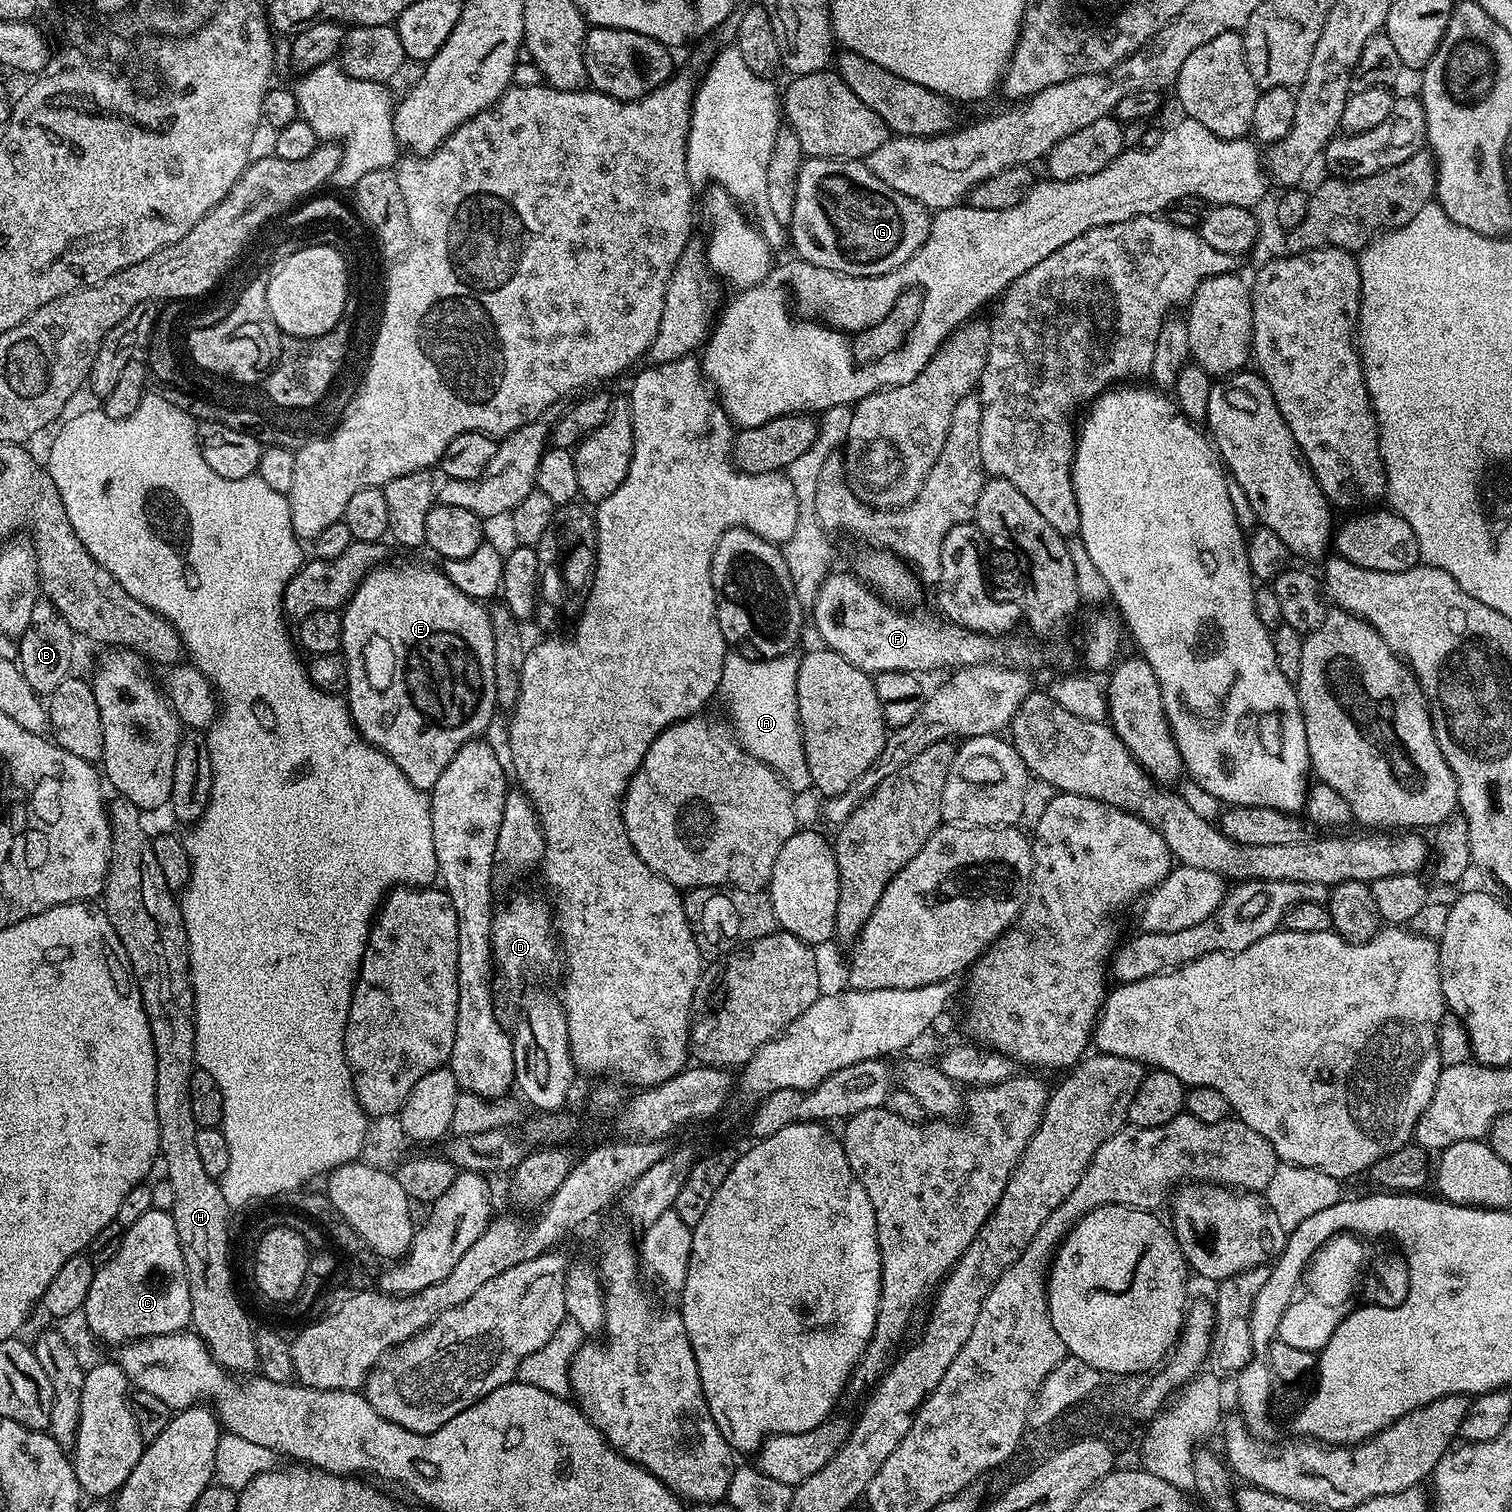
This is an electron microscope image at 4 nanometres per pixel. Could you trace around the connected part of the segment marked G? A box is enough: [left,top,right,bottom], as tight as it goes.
[790,156,930,276]

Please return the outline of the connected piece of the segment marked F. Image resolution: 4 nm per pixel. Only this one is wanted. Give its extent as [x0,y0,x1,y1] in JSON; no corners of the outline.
[810,570,960,675]

